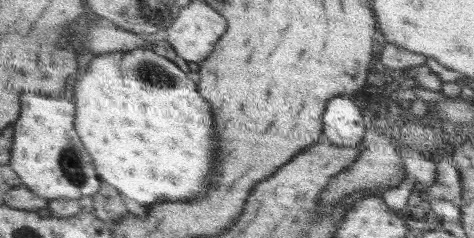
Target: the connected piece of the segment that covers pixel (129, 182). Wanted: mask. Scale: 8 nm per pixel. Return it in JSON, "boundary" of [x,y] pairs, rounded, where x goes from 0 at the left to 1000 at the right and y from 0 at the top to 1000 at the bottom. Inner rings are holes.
{"boundary":[[[287,202],[287,218],[243,218],[241,227],[224,227],[224,235],[203,235],[190,269],[181,311],[165,319],[165,336],[156,345],[158,424],[158,550],[169,555],[169,592],[177,588],[177,626],[186,622],[184,643],[194,655],[194,672],[203,672],[200,723],[211,723],[209,748],[219,773],[232,773],[241,790],[243,811],[257,811],[262,824],[293,849],[295,857],[319,861],[325,849],[342,849],[342,840],[392,840],[392,832],[414,832],[426,824],[443,773],[443,739],[447,739],[447,681],[456,664],[456,630],[451,630],[451,504],[447,504],[447,471],[443,471],[443,437],[422,403],[414,378],[414,353],[405,336],[397,336],[397,319],[371,277],[369,261],[354,252],[335,218],[325,210],[300,210]]]}

